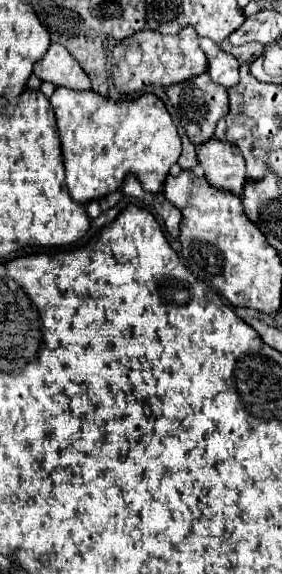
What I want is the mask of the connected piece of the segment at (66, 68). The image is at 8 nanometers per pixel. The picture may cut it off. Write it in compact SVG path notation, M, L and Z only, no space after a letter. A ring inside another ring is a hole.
M57 42L49 46L45 58L37 62L33 72L41 80L59 86L49 100L61 136L65 182L75 202L87 204L115 192L129 172L139 178L147 192L163 190L169 168L181 156L181 138L161 98L155 94L143 94L133 100L111 100L89 90L89 76L69 50Z

